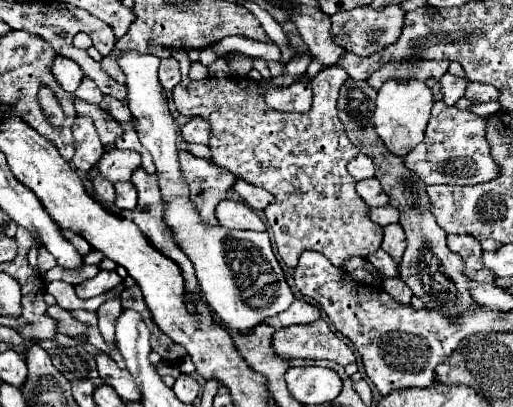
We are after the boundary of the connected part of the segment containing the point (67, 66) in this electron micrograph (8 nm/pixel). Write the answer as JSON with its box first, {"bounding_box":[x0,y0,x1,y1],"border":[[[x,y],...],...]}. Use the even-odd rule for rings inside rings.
{"bounding_box":[51,57,83,93],"border":[[[55,57],[53,65],[51,65],[51,73],[57,79],[57,83],[69,93],[73,93],[83,79],[81,67],[75,61],[69,61],[69,59],[63,59],[63,57]]]}

